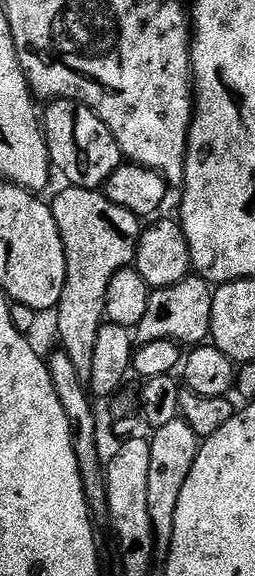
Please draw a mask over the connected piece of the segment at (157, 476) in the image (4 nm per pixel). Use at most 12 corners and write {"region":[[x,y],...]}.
{"region":[[186,420],[153,429],[148,518],[170,550],[176,502],[200,438]]}

